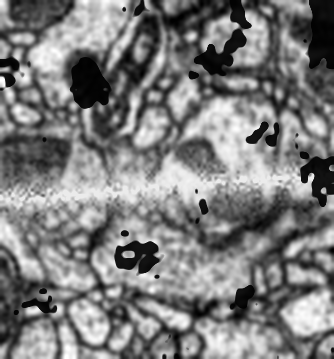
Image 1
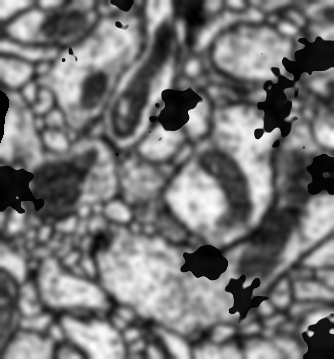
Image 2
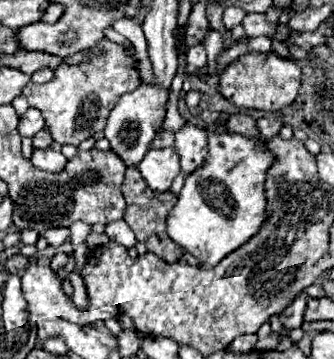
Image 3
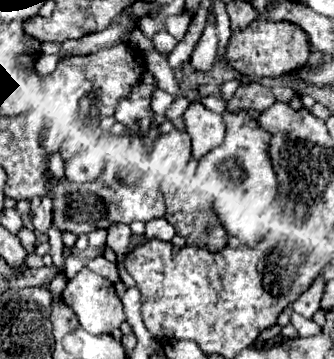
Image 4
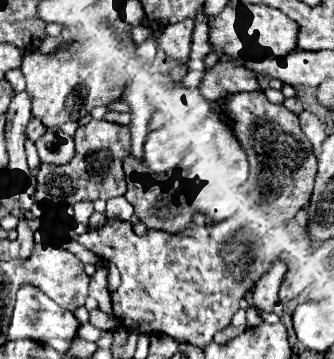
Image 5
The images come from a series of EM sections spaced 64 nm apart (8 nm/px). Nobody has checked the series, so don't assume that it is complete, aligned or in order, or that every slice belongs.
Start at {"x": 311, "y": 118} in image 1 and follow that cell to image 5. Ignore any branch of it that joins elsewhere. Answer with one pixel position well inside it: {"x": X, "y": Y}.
{"x": 316, "y": 135}

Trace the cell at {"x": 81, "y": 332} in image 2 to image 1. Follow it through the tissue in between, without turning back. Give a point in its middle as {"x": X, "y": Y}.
{"x": 92, "y": 325}

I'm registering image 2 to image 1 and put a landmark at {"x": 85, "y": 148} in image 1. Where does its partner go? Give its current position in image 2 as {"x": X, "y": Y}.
{"x": 98, "y": 162}

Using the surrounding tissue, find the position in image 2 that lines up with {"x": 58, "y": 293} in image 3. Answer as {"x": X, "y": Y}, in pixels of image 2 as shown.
{"x": 75, "y": 276}

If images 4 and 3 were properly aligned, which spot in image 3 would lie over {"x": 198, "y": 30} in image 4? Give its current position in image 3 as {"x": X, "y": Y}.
{"x": 200, "y": 55}

